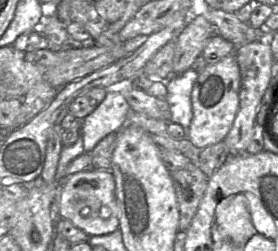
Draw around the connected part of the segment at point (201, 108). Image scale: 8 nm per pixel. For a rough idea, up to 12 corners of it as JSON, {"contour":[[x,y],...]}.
{"contour":[[235,51],[199,73],[188,139],[225,139],[239,108]]}

